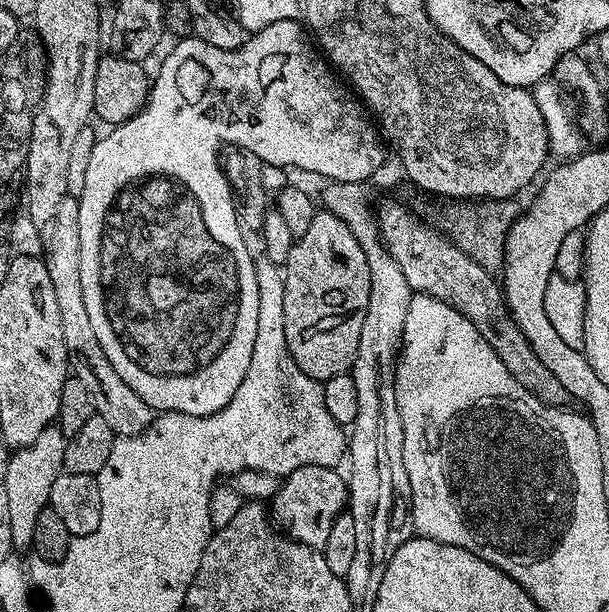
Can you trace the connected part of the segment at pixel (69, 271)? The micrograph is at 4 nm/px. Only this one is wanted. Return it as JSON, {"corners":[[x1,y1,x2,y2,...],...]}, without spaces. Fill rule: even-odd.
{"corners":[[70,198,61,201,57,208,57,217,53,217,47,235,47,255,45,262,49,269,49,281,53,281,53,293,57,293,57,309,61,309,61,329,63,340,67,346,67,362,69,371,74,378,80,379,89,389,92,401,95,402,96,412,109,421,109,429,115,431,116,436,126,437,129,435,140,435,146,429,153,418,153,412,125,381,121,381,117,369,109,365,109,357,105,357,105,349,101,349,101,341,97,341,97,333,93,333,93,325,89,322,89,312,85,309,85,296,81,293,81,229,79,228,79,200]]}

